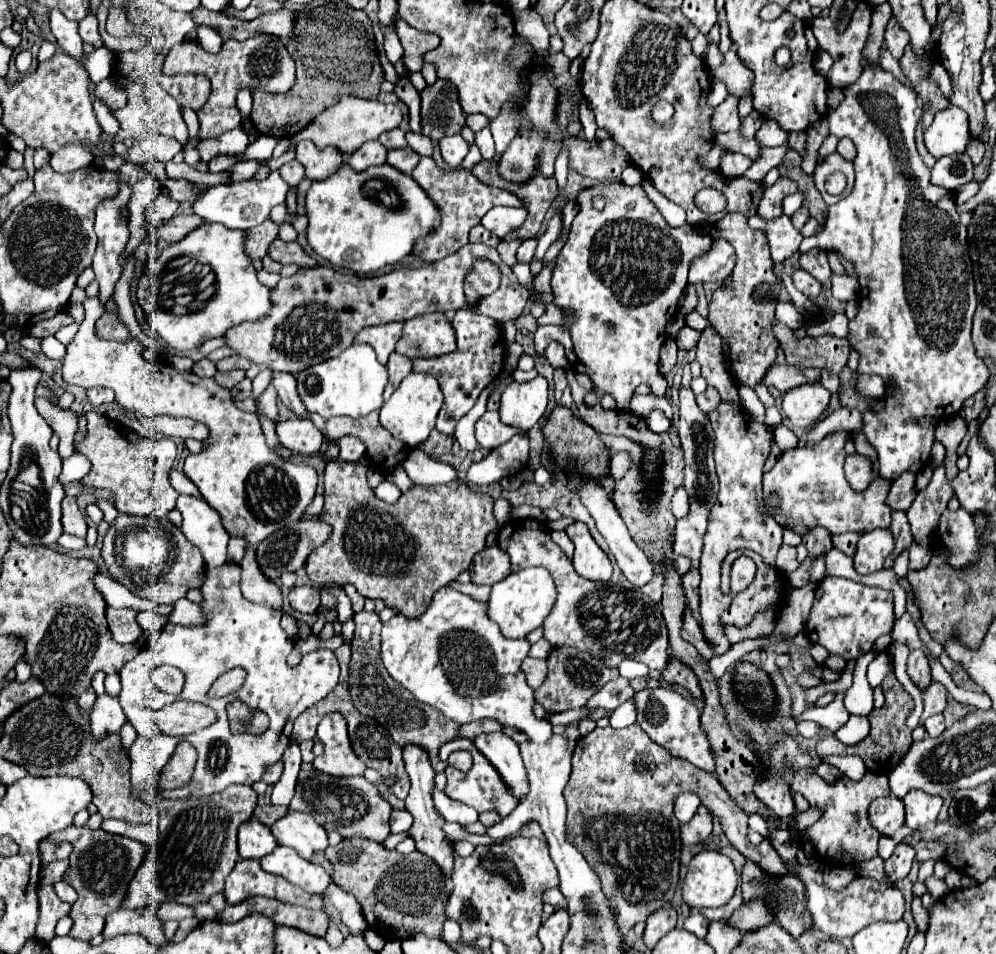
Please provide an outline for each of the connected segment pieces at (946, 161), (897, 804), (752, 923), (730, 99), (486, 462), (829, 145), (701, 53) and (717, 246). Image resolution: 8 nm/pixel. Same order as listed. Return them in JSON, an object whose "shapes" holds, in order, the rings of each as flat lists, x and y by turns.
{"shapes":[[[958,153,958,155,946,155,936,161,932,167,932,183,940,185,944,189,954,191,956,187,972,181,974,175,974,165,968,159,968,155]],[[888,795,882,799,874,799,870,803,870,823,880,835,894,835,904,825,904,803,902,799]],[[750,899,750,903,742,903,726,919,726,923,730,923,734,929,742,933,748,933,748,931,756,931,760,927,774,923,774,915,770,915,770,907,766,907,762,899]],[[728,95,722,105,714,111,714,135,726,133,726,131,738,131,740,129,740,117,738,117,738,97]],[[516,435,504,445,490,451,480,463,472,463,468,469,468,481,474,485,490,485,502,477,516,475,528,463,528,437]],[[829,134,820,147,820,153,818,153,818,159,824,159,826,155,830,155,833,152,835,152,838,141,839,138,837,138,832,134]],[[698,33,698,35,694,37,694,41,692,41,692,53,694,53,698,59,702,59,704,63,708,63,708,55,706,55,706,51,708,51,708,41,706,41,706,35]],[[724,239,712,241,712,247,706,255,700,255,690,263,688,281,694,285,698,281,722,281,732,273,734,267,734,247]]]}

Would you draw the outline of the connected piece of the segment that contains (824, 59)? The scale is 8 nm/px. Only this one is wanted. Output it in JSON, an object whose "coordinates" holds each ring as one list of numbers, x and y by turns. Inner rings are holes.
{"coordinates":[[816,51,816,57,814,57,814,69,820,73,820,75,826,75,828,73,828,69,832,67,832,57,828,55,828,53,824,53,824,51]]}

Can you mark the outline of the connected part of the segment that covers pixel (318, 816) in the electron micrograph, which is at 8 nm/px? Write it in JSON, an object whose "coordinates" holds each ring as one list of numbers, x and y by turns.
{"coordinates":[[300,771,296,783,296,795,290,809,310,813,326,831,338,831,342,837,366,837,372,841,384,841,390,835,390,811,392,805,378,795,376,785,364,777,332,777,320,771]]}

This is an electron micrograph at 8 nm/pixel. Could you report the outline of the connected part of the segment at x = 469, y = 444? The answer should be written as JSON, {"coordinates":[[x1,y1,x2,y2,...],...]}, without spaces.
{"coordinates":[[511,370,504,373,505,375,499,377,493,388,485,388,482,390,478,401,476,401,476,405,458,421,458,425,456,425,456,431,454,431,454,439,460,443,460,447,464,449,464,451,474,451,476,447,478,447,478,443,476,443,476,437,474,437,474,423,478,421,478,417,486,411,487,399,490,396,492,389,496,389,498,384,503,382,506,378,508,378,511,374]]}

